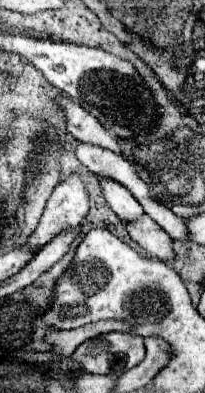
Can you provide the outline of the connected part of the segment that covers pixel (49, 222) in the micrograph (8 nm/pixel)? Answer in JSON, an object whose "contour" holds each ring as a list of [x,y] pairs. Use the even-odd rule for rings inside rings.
{"contour":[[[72,174],[54,188],[44,208],[42,220],[34,230],[34,234],[28,238],[28,244],[32,244],[32,248],[42,248],[62,230],[78,226],[86,214],[88,214],[86,184],[80,180],[78,174]]]}

